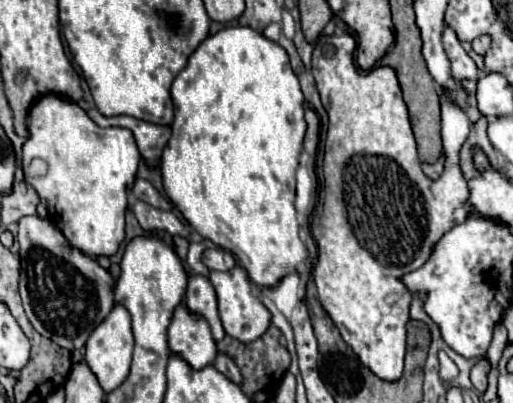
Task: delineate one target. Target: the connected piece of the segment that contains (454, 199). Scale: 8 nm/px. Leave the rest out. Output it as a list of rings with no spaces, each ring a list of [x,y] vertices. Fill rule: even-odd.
[[[344,34],[322,36],[312,54],[312,74],[320,92],[320,100],[330,118],[324,154],[324,216],[320,220],[321,229],[313,229],[318,257],[312,276],[318,286],[318,300],[340,330],[344,342],[378,378],[396,382],[404,368],[406,324],[410,320],[412,302],[412,292],[406,288],[406,284],[402,284],[402,276],[422,268],[436,242],[452,226],[464,222],[474,212],[470,204],[468,182],[460,168],[460,148],[470,134],[470,120],[458,102],[452,100],[446,90],[440,90],[441,138],[446,161],[444,172],[436,182],[426,178],[396,73],[388,66],[378,66],[368,74],[362,74],[354,64],[352,52],[354,38]],[[382,120],[386,120],[388,126],[384,126]]]

